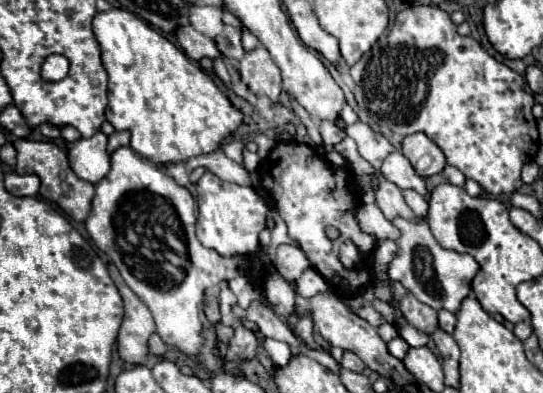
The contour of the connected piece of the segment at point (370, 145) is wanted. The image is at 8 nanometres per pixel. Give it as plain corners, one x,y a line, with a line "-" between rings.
357,121
353,125
347,127
347,135
351,139
355,139
357,147
359,147
359,155
363,159
367,159
375,169
377,169
377,175
379,175
379,169
381,169
381,163
385,161
385,157
389,153
395,151
395,147
381,135
381,133
375,133
371,131
369,125

